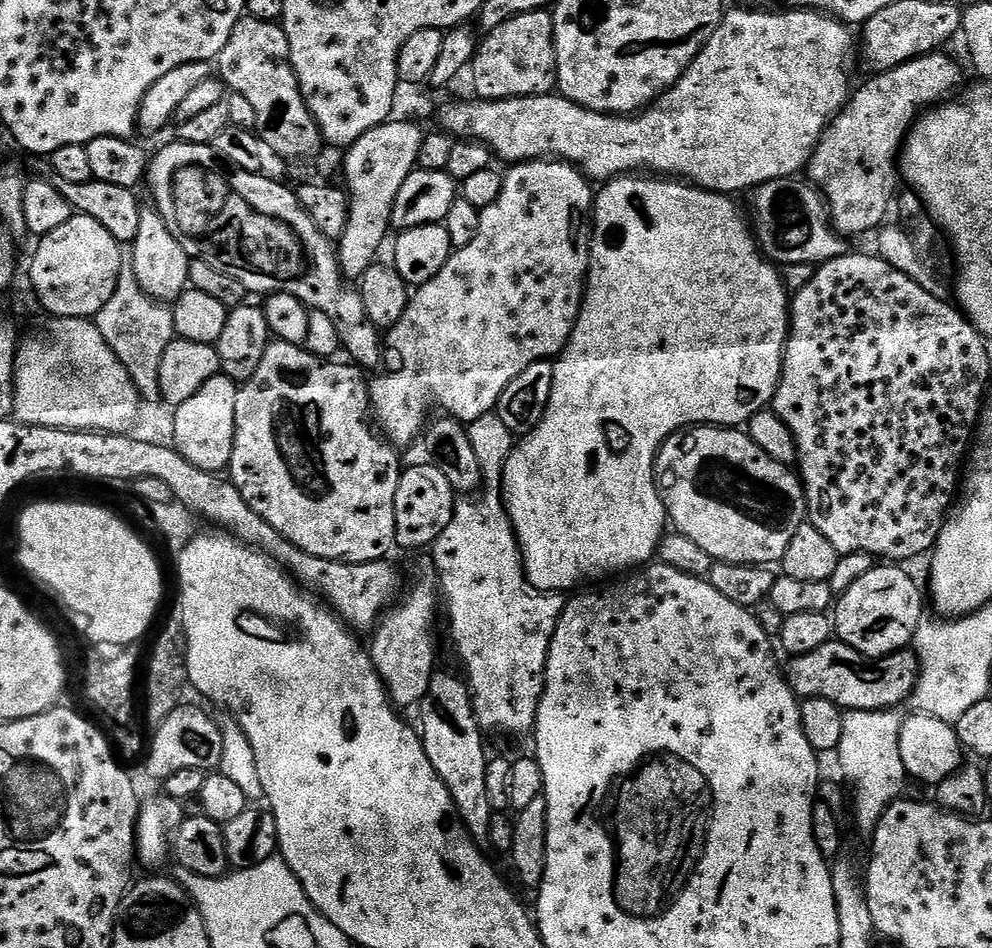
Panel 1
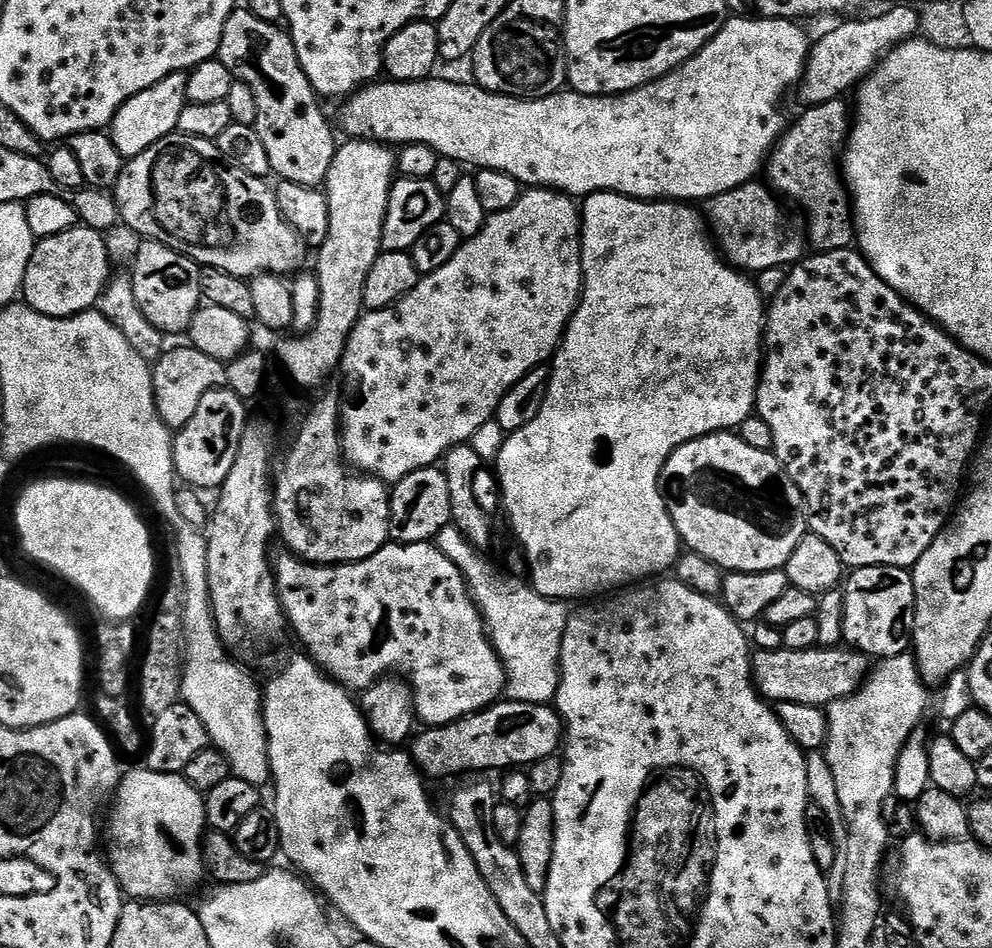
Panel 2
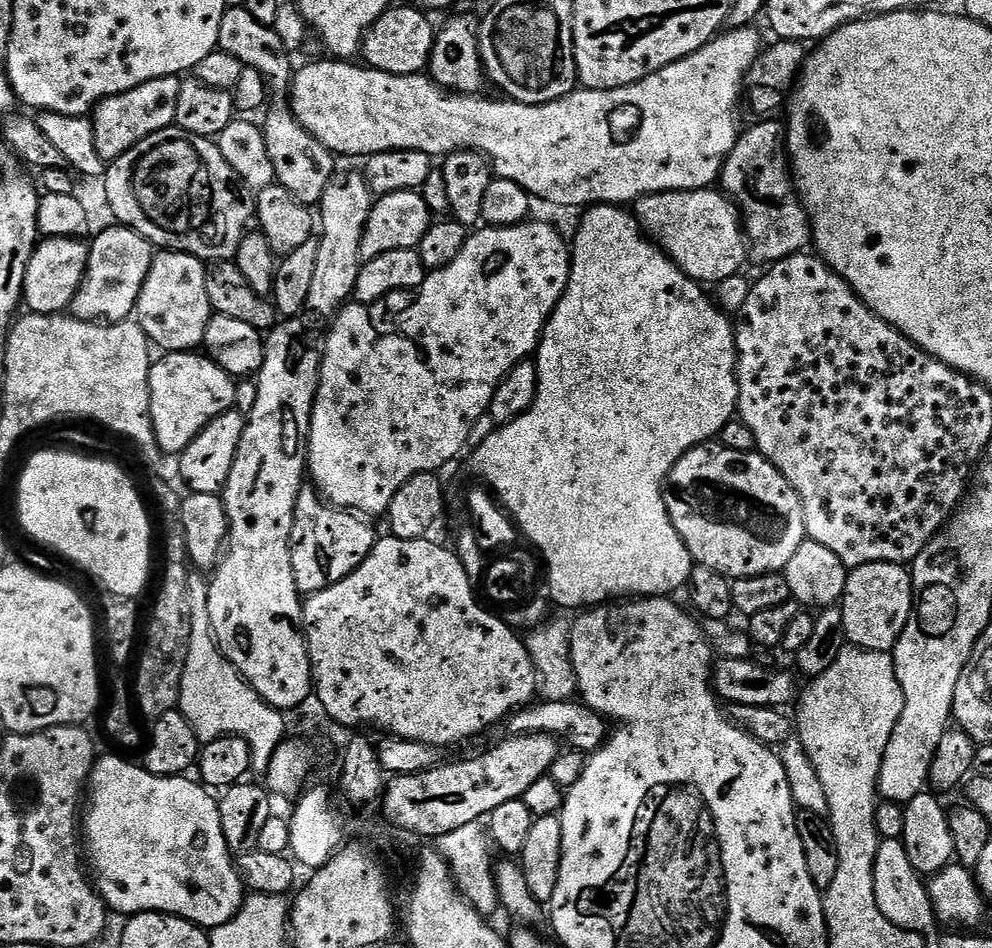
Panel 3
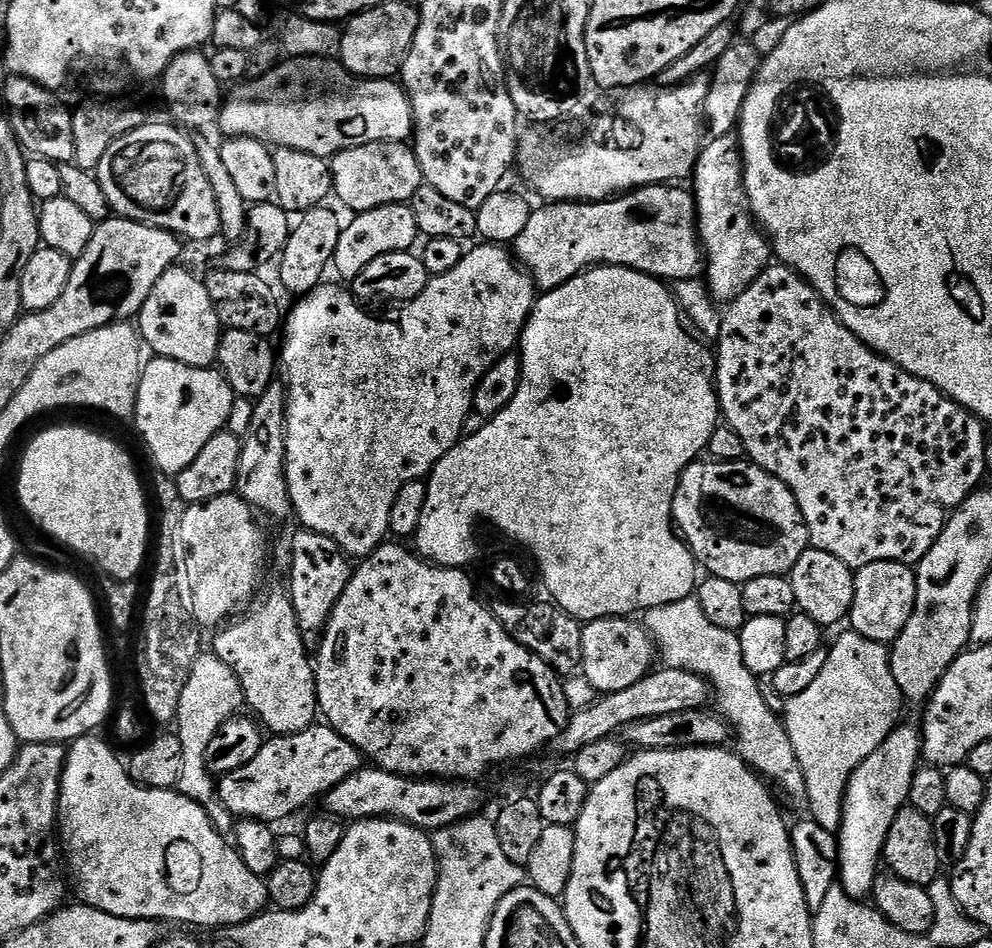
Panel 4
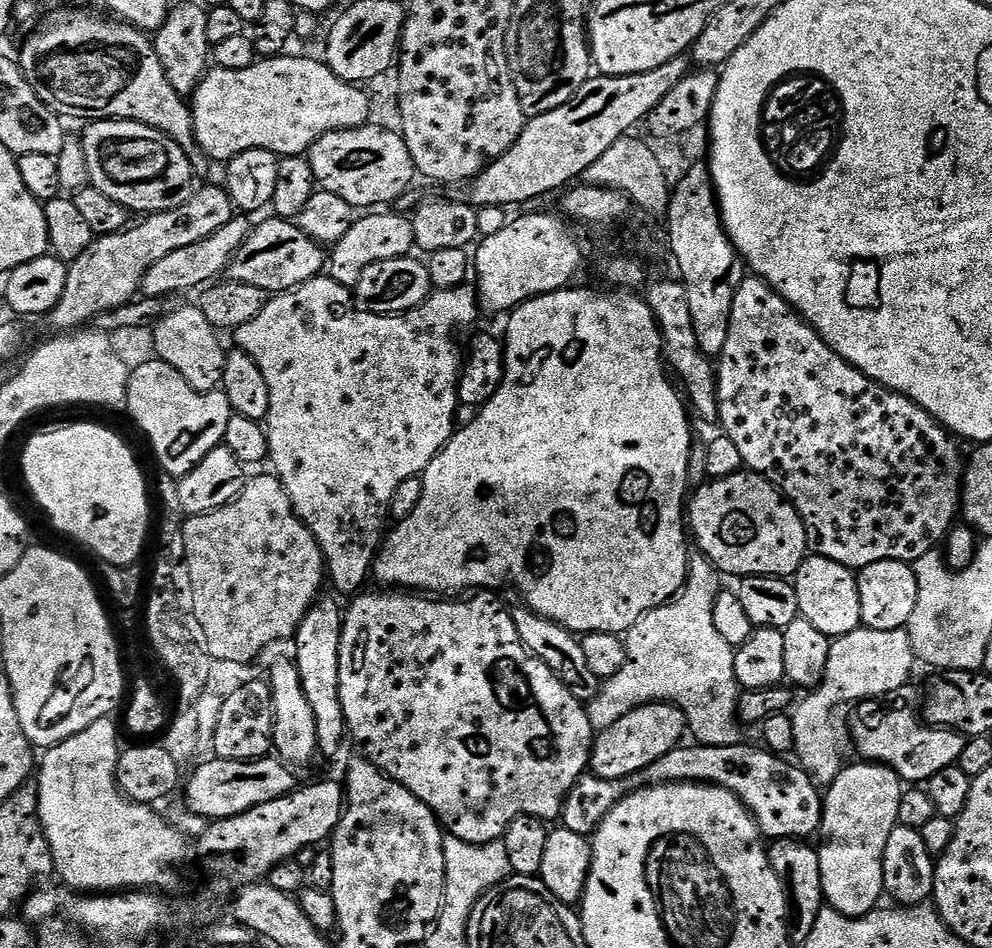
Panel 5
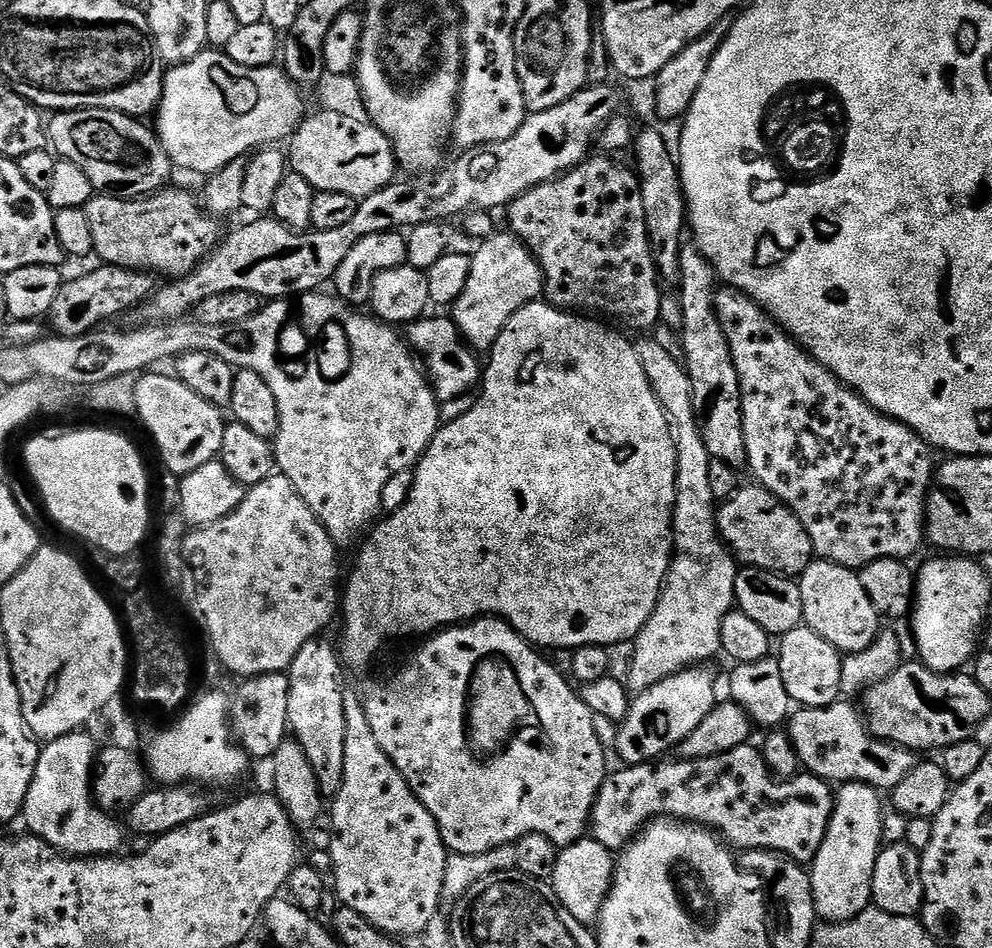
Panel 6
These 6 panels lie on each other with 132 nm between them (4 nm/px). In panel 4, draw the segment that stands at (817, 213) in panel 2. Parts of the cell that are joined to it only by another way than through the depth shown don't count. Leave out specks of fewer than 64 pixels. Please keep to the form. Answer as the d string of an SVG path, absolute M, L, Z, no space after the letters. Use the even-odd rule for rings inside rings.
M735 131L722 138L711 138L701 147L690 177L690 191L696 200L696 229L700 231L700 246L704 250L708 290L715 301L727 306L738 299L774 260L772 245L758 227L752 207L748 205L744 189L744 156L740 152L740 137Z

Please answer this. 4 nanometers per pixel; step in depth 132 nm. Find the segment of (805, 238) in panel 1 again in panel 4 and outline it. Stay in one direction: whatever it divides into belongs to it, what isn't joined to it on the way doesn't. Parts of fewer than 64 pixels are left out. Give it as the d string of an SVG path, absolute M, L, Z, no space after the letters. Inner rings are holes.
M648 184L607 200L591 202L548 202L530 214L522 234L514 241L514 255L525 272L532 277L537 289L557 288L580 272L601 264L633 268L657 280L675 282L694 279L705 271L704 250L700 246L700 231L696 229L696 200L684 186Z

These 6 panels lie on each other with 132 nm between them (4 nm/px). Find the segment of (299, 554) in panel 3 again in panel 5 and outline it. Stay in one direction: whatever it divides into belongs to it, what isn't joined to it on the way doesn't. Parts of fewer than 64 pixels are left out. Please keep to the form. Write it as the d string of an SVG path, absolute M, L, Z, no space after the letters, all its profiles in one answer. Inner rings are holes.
M317 599L312 609L304 615L294 637L296 656L294 663L298 678L302 678L302 690L310 702L314 714L314 727L318 730L318 752L323 756L336 756L346 741L348 723L342 714L342 702L338 694L338 650L344 625L344 612L332 600Z

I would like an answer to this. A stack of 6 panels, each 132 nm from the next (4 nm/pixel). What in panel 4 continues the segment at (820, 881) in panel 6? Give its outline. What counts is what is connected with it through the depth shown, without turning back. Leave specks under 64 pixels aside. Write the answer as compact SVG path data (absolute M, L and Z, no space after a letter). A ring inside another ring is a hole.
M898 726L886 742L854 770L844 795L842 822L838 833L838 883L854 898L864 898L875 888L876 871L882 868L886 834L890 822L908 804L910 778L922 760L922 732L919 727Z

